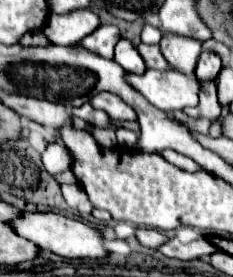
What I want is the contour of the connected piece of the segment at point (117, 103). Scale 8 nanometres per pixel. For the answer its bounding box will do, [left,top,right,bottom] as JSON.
[90,94,136,120]

